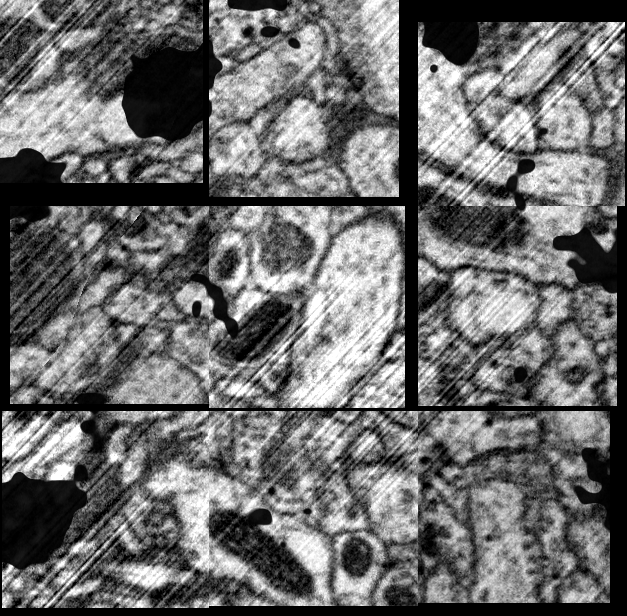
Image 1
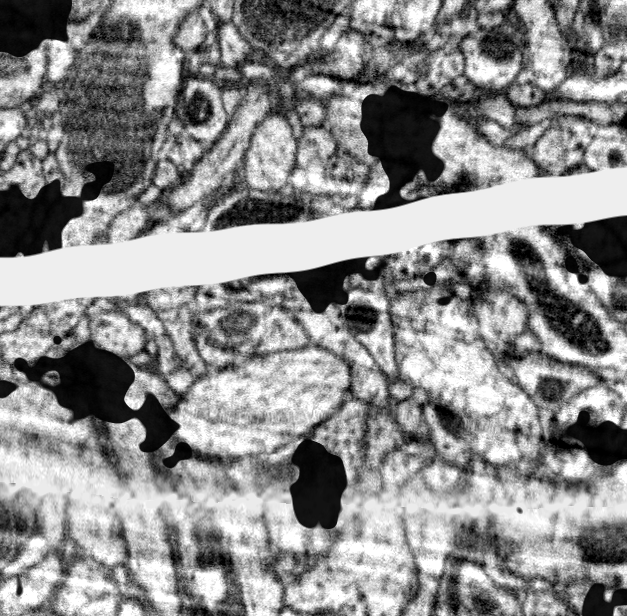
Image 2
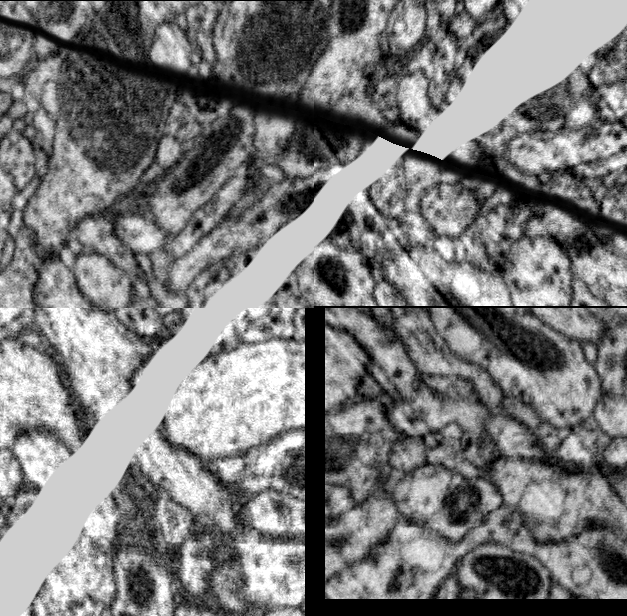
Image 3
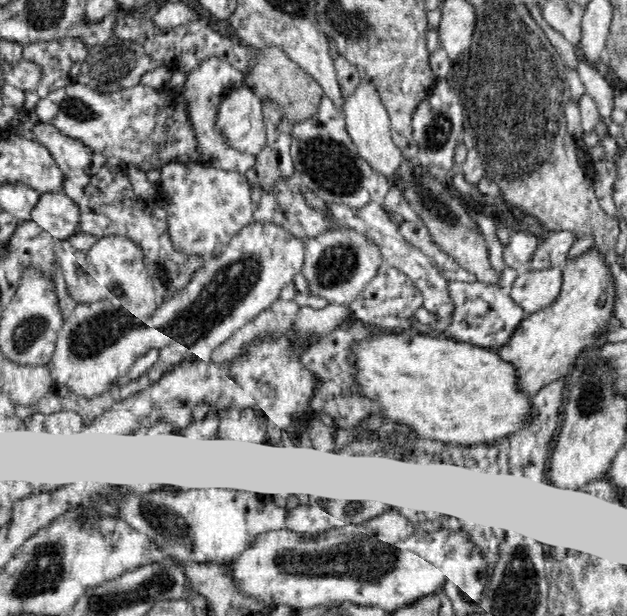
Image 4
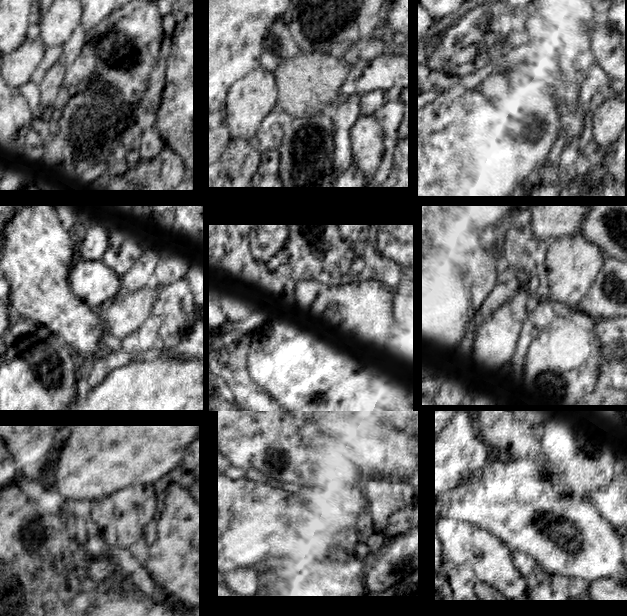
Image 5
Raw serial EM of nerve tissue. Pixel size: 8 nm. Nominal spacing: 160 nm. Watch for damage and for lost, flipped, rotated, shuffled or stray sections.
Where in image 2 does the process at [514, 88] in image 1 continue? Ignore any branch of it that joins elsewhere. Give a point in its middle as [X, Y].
[27, 592]

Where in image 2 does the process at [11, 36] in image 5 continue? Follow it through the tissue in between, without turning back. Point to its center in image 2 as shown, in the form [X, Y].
[61, 54]

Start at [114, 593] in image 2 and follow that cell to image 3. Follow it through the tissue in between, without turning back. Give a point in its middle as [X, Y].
[79, 585]

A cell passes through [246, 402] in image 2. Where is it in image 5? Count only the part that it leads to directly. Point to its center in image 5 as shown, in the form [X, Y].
[139, 430]

